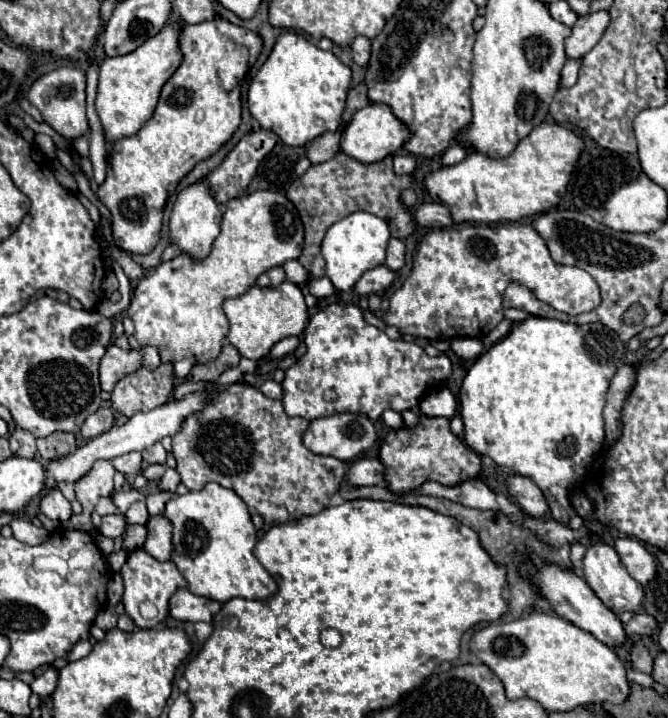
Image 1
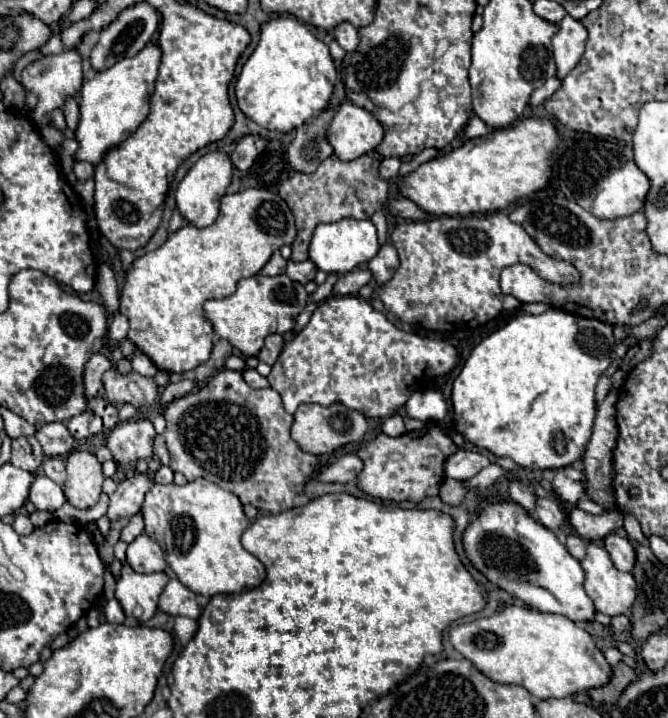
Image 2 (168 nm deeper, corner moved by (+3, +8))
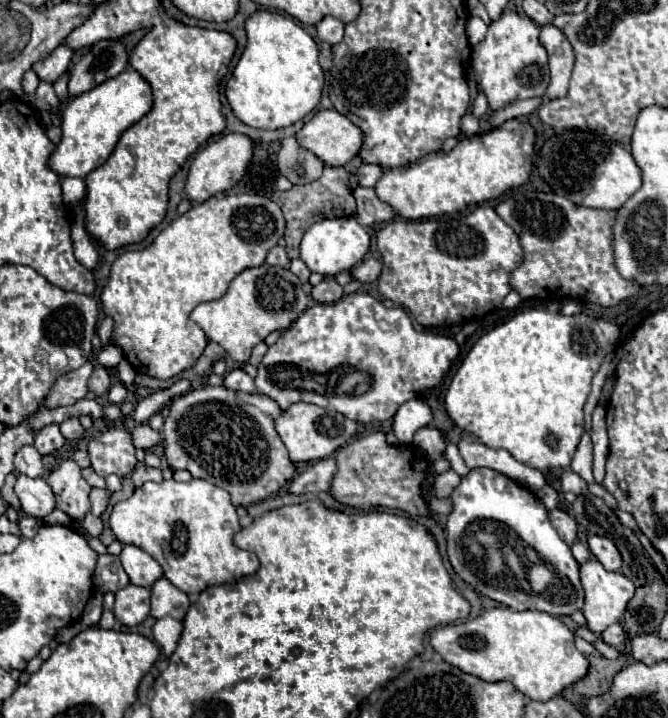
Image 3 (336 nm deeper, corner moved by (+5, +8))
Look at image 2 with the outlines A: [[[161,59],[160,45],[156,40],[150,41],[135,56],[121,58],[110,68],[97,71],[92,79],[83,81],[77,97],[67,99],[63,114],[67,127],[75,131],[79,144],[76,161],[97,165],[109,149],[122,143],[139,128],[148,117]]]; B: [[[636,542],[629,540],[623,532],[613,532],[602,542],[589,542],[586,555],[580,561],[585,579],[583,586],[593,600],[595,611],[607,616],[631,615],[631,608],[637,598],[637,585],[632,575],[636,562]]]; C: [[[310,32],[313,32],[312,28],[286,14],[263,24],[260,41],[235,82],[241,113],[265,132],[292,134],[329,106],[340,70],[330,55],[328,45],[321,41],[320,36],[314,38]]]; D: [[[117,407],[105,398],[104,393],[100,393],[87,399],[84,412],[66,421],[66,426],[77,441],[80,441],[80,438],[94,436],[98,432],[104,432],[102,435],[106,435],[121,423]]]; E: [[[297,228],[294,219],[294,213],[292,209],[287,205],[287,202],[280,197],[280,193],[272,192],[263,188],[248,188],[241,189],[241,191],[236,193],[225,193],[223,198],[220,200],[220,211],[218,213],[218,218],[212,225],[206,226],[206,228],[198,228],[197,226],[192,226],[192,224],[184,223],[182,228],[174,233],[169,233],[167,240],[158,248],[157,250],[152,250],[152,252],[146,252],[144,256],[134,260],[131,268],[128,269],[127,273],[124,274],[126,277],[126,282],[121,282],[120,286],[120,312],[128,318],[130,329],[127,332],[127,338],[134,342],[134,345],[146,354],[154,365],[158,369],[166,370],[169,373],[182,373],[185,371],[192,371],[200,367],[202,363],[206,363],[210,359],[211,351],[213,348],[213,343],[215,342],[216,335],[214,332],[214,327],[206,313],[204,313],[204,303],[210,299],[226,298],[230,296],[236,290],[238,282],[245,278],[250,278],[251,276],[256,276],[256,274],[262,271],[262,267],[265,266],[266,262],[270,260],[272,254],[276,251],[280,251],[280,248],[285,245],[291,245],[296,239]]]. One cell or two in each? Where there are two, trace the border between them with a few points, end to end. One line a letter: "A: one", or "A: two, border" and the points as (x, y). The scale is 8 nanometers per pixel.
A: two, border (78, 96), (79, 113), (75, 130)
B: two, border (602, 542), (601, 544), (611, 561), (622, 571), (630, 573)
C: one
D: one
E: one

